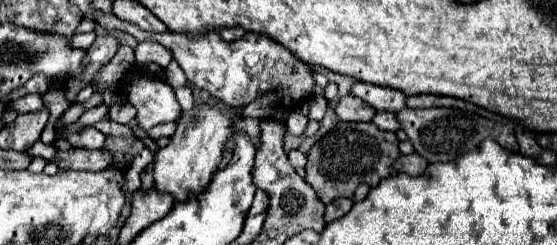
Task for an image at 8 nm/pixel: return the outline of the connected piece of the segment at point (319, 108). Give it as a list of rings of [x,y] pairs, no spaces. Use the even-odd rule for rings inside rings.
[[[315,95],[309,100],[309,119],[321,121],[327,111],[328,101],[324,96]]]

